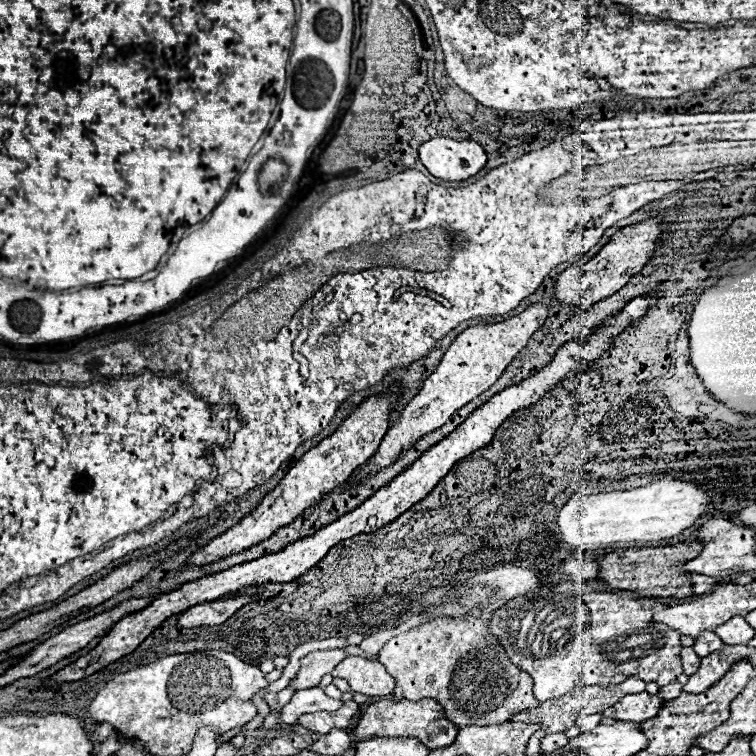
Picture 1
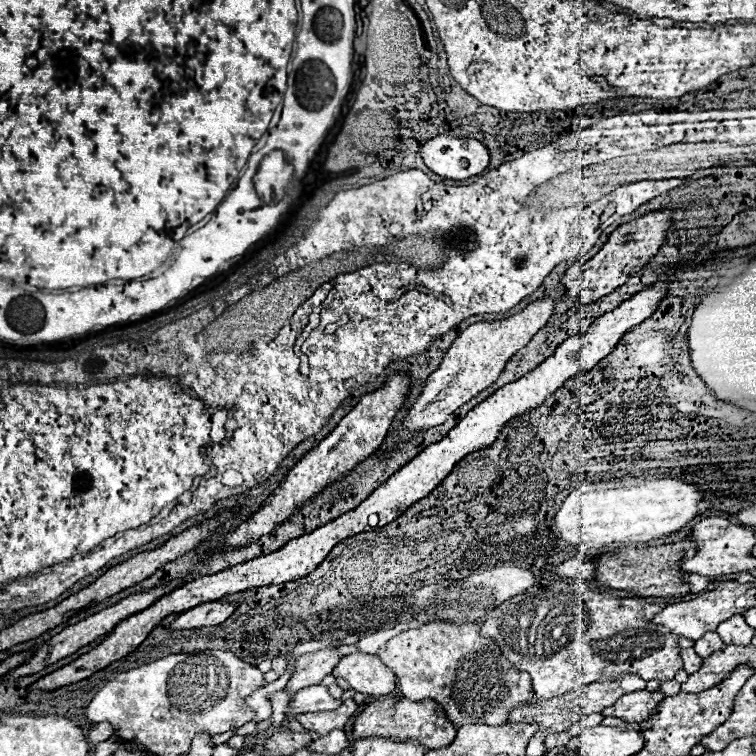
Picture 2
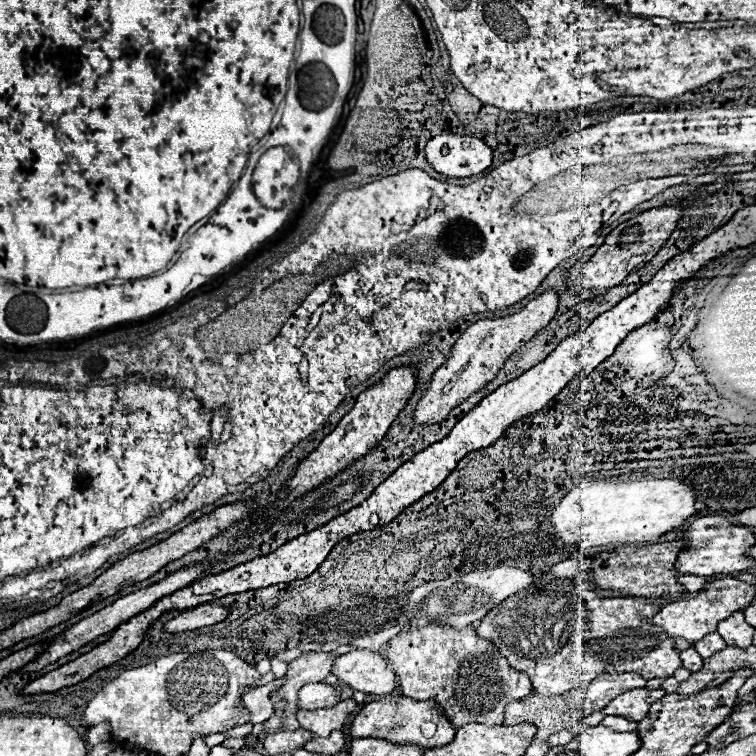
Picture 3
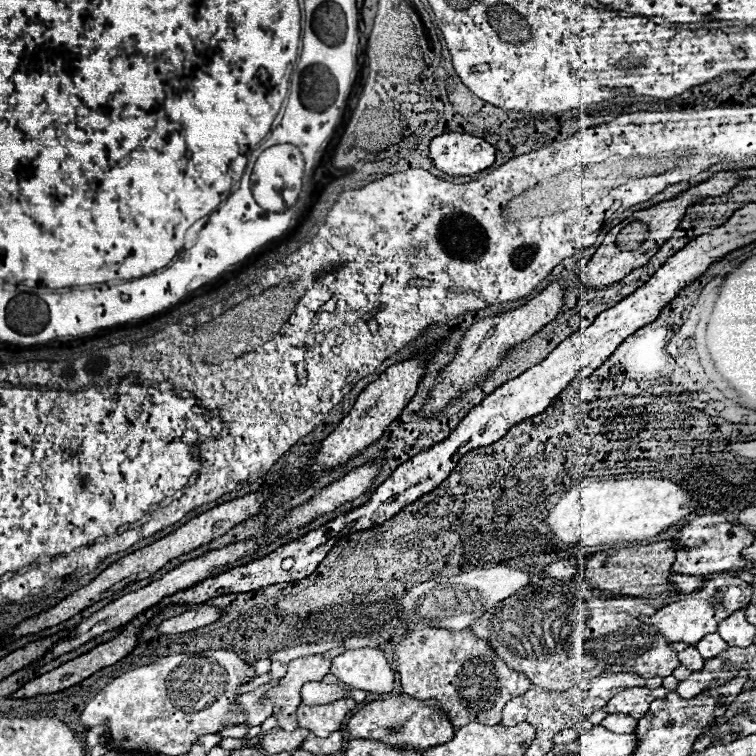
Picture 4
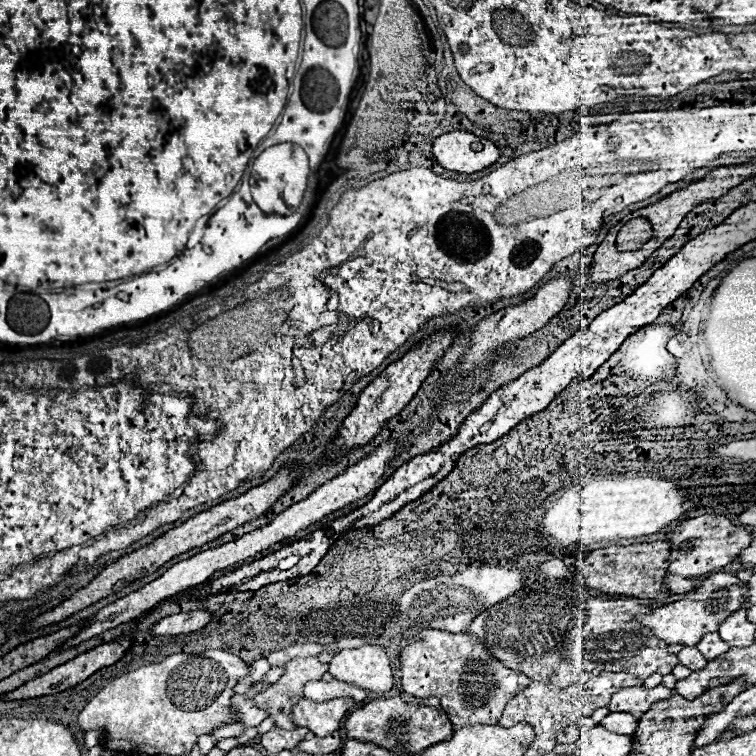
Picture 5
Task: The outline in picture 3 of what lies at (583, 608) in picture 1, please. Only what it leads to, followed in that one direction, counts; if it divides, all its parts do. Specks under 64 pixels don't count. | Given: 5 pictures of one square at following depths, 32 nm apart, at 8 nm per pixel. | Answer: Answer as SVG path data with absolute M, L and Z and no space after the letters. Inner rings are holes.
M550 574L534 576L532 586L506 598L500 606L494 606L482 620L476 622L476 634L480 638L488 638L500 654L508 660L508 664L520 672L526 672L532 680L532 686L548 696L562 694L572 688L578 688L582 682L590 682L600 674L620 674L620 672L636 672L644 680L652 678L668 678L682 666L678 658L678 650L674 650L674 640L670 640L662 628L646 624L644 618L650 618L660 610L660 606L650 604L652 598L636 598L636 596L618 596L606 590L592 586L584 578L554 578Z

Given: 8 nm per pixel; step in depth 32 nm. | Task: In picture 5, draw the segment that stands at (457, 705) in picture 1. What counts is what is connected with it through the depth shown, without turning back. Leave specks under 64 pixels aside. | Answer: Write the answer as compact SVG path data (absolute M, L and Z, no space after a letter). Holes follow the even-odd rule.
M430 628L422 630L414 642L402 646L400 662L402 662L402 688L404 688L404 692L408 692L416 698L436 696L440 700L444 712L448 714L450 722L454 724L454 728L464 728L464 726L474 726L474 724L496 724L506 702L530 684L528 676L504 668L496 658L492 658L486 652L484 644L474 642L466 632L450 634L444 630L430 630Z

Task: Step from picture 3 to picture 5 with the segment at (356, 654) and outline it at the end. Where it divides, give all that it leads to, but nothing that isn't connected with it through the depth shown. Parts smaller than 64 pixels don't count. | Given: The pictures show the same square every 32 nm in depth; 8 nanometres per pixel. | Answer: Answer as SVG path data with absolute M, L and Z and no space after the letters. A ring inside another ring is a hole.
M372 644L340 650L330 660L328 672L336 680L358 684L372 692L388 692L394 682L386 650Z

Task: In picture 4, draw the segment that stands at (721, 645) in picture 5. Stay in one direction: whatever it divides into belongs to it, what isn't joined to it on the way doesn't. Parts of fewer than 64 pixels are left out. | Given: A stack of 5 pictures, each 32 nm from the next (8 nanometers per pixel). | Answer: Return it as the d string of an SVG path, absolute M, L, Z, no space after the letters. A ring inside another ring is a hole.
M714 632L714 634L706 634L706 636L696 644L696 648L698 648L698 652L700 652L704 658L714 658L716 654L728 650L728 644L720 638L718 632Z

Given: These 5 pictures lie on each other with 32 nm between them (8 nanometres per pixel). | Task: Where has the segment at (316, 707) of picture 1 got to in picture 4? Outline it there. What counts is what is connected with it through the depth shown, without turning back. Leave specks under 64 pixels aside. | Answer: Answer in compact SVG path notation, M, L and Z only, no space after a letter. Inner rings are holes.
M306 682L302 686L302 702L306 702L306 704L330 704L336 698L344 698L344 696L350 696L356 702L362 702L366 698L366 692L356 690L356 688L348 688L342 682L334 682L334 684Z

